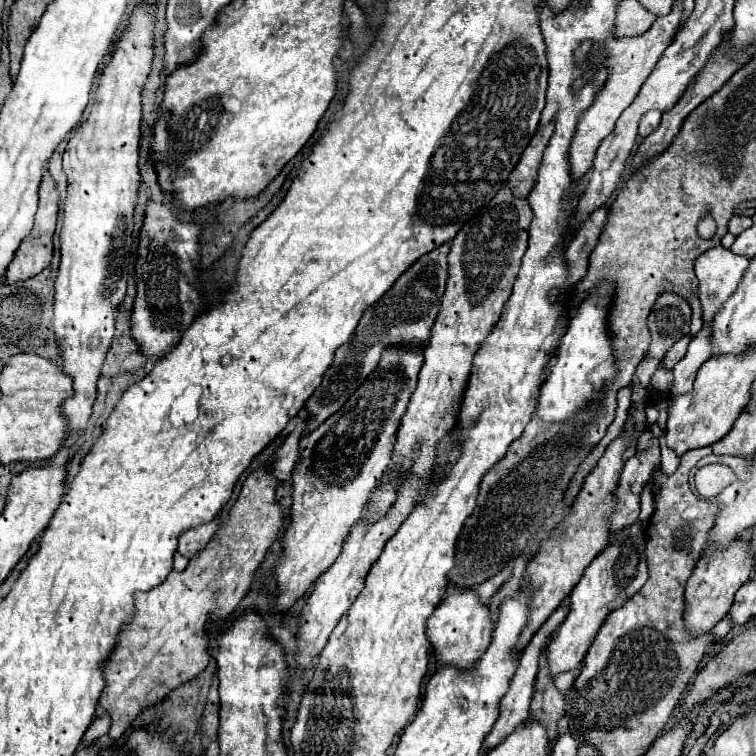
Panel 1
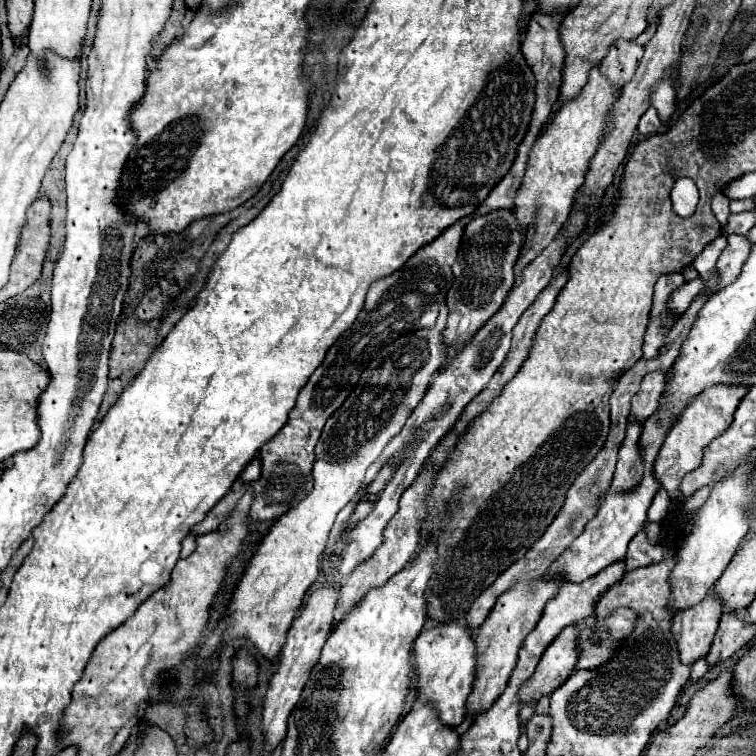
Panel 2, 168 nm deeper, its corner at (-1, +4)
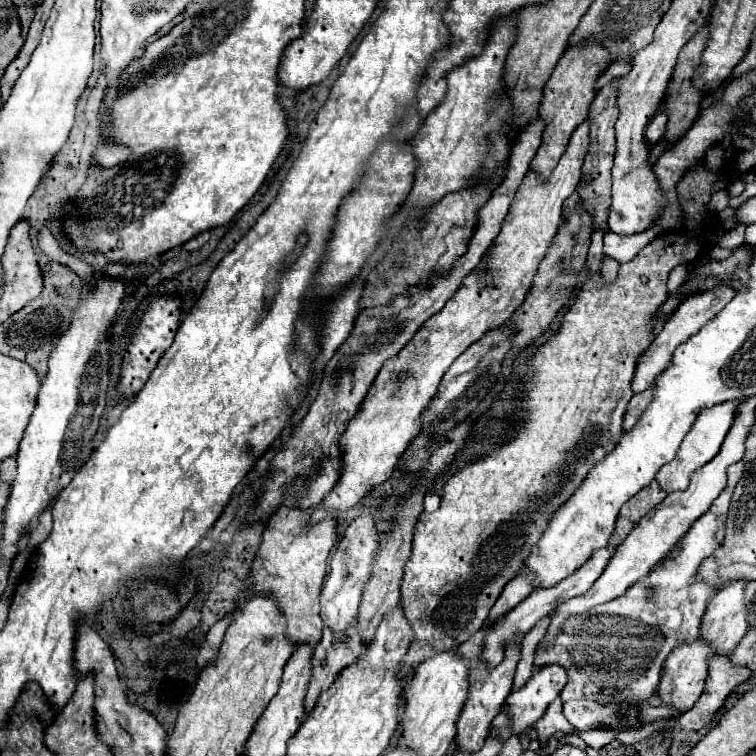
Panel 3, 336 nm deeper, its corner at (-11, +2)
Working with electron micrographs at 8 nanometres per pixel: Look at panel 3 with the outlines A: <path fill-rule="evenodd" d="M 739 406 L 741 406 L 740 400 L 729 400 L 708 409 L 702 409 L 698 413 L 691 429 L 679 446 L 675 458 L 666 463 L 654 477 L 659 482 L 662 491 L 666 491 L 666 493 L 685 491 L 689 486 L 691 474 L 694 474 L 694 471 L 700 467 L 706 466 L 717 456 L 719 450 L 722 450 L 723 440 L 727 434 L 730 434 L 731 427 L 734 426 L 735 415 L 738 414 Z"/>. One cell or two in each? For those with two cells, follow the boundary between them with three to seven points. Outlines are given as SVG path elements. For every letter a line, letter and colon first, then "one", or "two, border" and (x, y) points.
A: one

